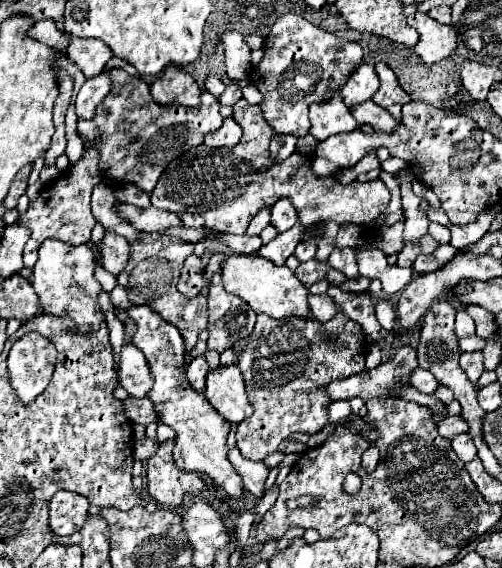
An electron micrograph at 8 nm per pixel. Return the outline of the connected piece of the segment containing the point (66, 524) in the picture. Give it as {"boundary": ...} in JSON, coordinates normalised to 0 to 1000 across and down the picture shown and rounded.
{"boundary":[[[114,864],[98,889],[98,924],[110,942],[145,942],[177,910],[177,879],[145,864]]]}

